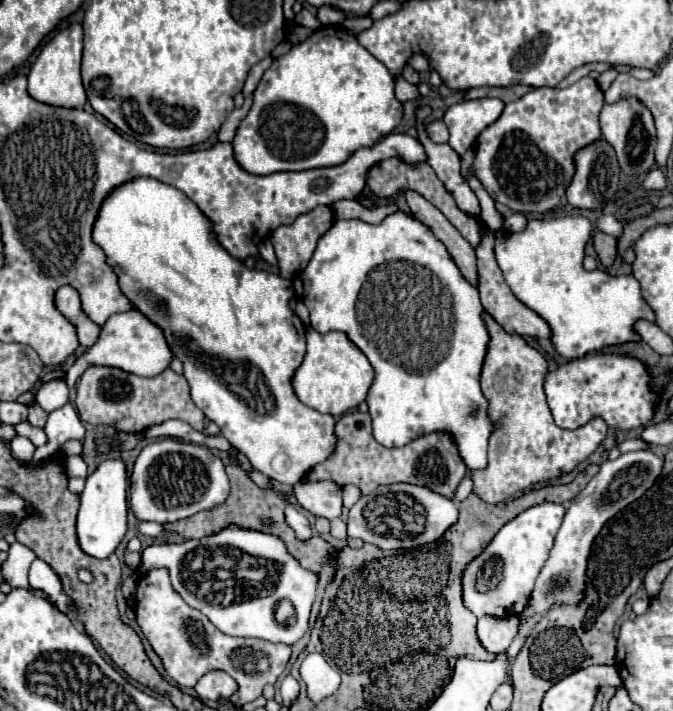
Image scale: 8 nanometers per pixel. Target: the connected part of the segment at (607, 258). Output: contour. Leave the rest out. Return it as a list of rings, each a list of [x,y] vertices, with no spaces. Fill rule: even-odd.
[[[595,233],[593,247],[595,247],[595,253],[603,267],[609,267],[615,261],[615,257],[617,257],[617,239],[615,237],[605,235],[605,233]]]

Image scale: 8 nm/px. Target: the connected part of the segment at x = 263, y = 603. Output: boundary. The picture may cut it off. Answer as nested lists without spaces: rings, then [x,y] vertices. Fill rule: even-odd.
[[[231,525],[217,535],[189,539],[183,545],[161,543],[143,549],[143,561],[137,573],[145,575],[153,567],[167,567],[171,583],[175,591],[183,597],[183,601],[199,609],[219,631],[227,635],[255,637],[269,643],[293,645],[307,633],[309,613],[317,595],[319,575],[309,569],[303,569],[299,561],[287,553],[285,543],[279,537]],[[219,551],[223,551],[221,563],[215,561]],[[281,599],[289,599],[293,603],[293,625],[281,625],[275,621],[275,609]]]

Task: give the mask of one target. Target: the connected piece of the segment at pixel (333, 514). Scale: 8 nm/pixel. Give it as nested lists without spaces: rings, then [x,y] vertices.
[[[303,479],[293,485],[293,493],[297,503],[315,517],[325,517],[331,521],[331,535],[337,539],[345,539],[345,529],[341,521],[341,493],[343,487],[337,483],[305,483]]]

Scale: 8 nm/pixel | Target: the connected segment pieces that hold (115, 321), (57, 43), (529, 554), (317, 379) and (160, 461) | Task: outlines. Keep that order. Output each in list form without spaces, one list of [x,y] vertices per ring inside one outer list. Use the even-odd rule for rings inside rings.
[[[131,309],[125,313],[115,313],[105,321],[97,343],[93,343],[93,347],[89,347],[83,355],[79,355],[75,359],[75,363],[67,371],[65,381],[71,389],[75,385],[75,381],[83,375],[83,371],[91,365],[117,367],[117,369],[123,369],[127,373],[135,373],[141,377],[155,377],[169,367],[169,361],[171,361],[171,351],[169,351],[169,345],[165,343],[161,329],[157,325],[153,325],[145,315]]]
[[[71,23],[61,29],[55,37],[51,37],[37,61],[29,71],[29,95],[41,103],[57,105],[57,107],[83,107],[85,105],[85,89],[81,83],[81,49],[83,49],[83,29],[81,23]]]
[[[539,503],[525,509],[521,515],[505,523],[485,551],[465,567],[461,577],[463,603],[475,617],[509,617],[523,611],[531,597],[535,579],[549,557],[563,515],[565,507],[561,503]]]
[[[313,329],[307,331],[307,353],[293,373],[293,391],[301,403],[319,413],[329,413],[333,417],[341,417],[343,413],[355,409],[365,401],[367,391],[373,383],[373,367],[367,357],[347,339],[345,333],[317,333]]]
[[[161,439],[141,449],[129,487],[129,503],[137,521],[173,523],[221,505],[229,497],[229,477],[225,465],[207,447],[181,439]]]

